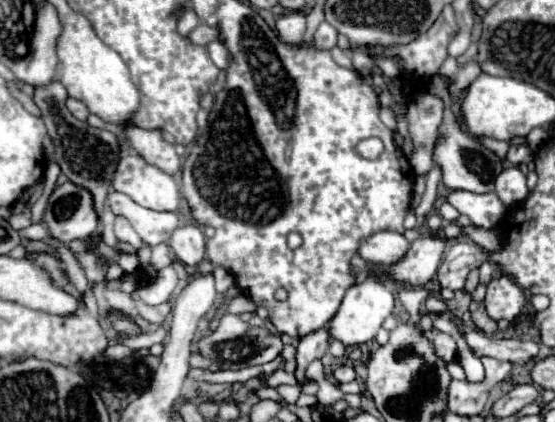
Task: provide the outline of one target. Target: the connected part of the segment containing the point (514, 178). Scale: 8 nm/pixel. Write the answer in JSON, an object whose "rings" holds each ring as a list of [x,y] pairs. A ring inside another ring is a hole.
{"rings":[[[517,167],[503,169],[497,175],[497,181],[495,181],[495,193],[509,207],[521,205],[521,201],[527,197],[527,179],[525,179],[525,175]]]}

